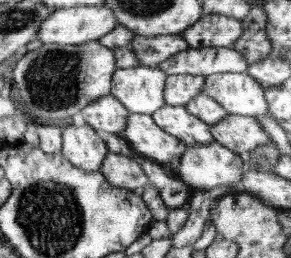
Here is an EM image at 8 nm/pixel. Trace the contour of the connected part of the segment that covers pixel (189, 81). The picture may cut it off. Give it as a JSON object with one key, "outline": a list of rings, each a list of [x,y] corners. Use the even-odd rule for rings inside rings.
{"outline":[[[192,74],[167,75],[164,88],[165,103],[186,106],[198,94],[204,93],[205,77]]]}

